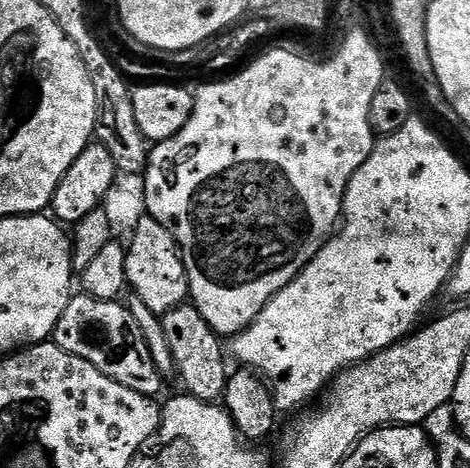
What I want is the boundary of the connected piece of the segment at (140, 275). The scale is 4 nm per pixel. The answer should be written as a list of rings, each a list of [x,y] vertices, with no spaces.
[[[148,215],[139,219],[139,226],[129,237],[126,251],[126,280],[133,296],[139,297],[144,307],[148,307],[148,311],[159,315],[183,304],[190,292],[182,252],[178,250],[174,236]]]

